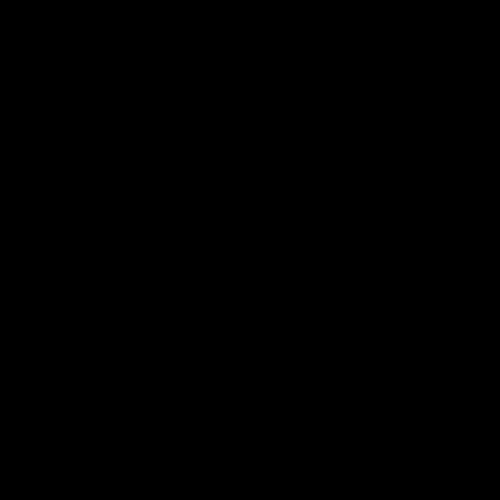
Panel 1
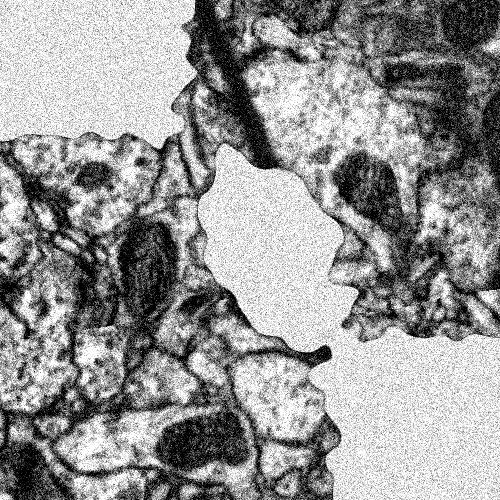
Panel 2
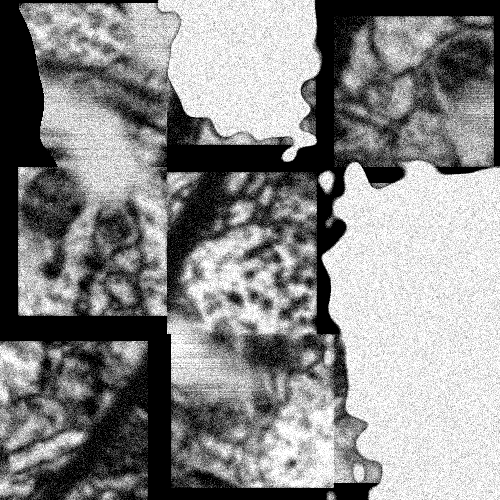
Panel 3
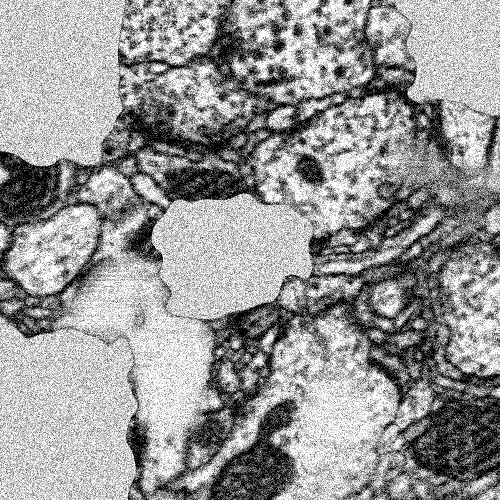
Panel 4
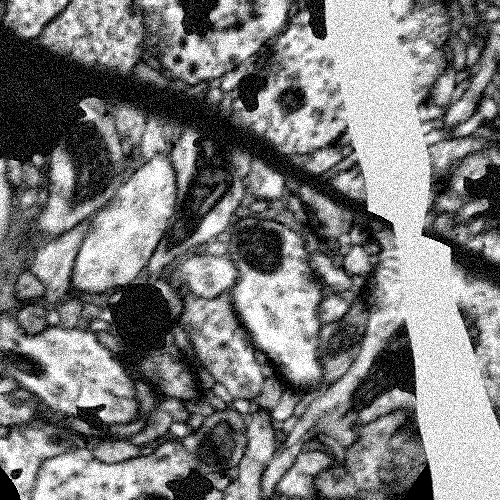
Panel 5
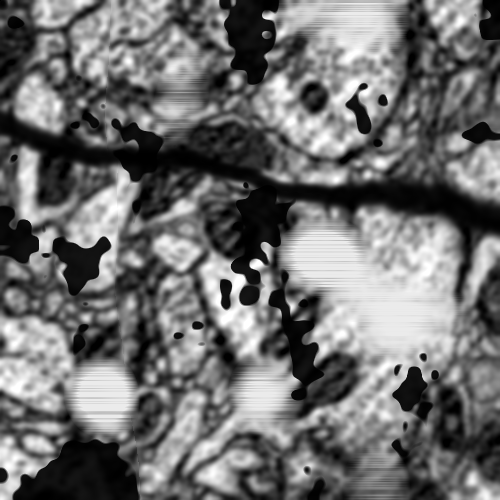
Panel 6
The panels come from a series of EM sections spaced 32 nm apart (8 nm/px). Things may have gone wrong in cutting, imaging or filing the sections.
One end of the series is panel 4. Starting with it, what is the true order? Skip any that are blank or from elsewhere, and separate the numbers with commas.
4, 3, 2, 5, 6

